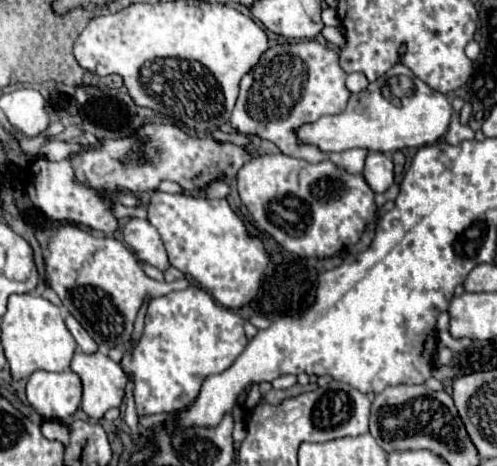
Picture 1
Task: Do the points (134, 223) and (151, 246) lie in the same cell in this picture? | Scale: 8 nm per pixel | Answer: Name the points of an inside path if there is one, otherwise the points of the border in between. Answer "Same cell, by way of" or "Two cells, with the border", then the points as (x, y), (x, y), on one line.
Same cell, by way of (144, 233), (149, 246)

